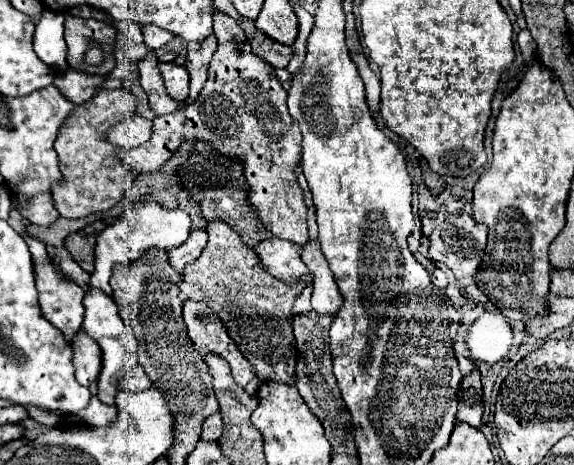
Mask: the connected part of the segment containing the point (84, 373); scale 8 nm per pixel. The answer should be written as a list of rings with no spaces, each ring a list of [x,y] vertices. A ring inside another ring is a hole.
[[[77,332],[71,340],[75,380],[83,386],[91,386],[101,372],[101,348],[85,332]]]

